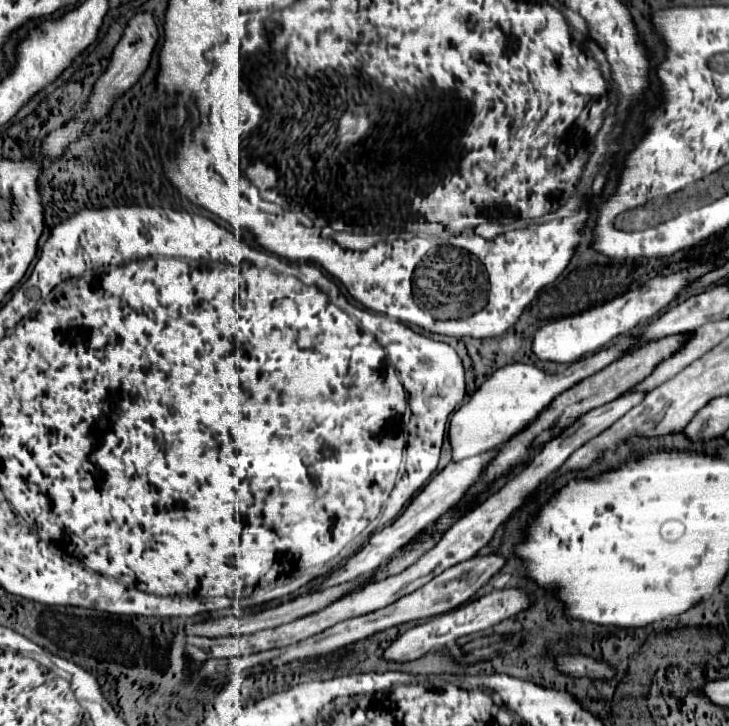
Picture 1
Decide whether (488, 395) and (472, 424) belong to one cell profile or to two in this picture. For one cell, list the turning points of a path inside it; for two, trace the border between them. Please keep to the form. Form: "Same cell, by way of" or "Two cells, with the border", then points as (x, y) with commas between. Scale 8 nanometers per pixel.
Same cell, by way of (487, 410)

